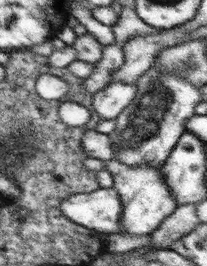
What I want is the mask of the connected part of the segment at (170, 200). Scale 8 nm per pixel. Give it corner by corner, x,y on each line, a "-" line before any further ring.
106,160
106,171
113,179
113,189
122,200
123,231
134,235
150,235
158,230
166,216
172,214
177,208
173,192
163,179
161,167
149,167
148,164
141,167
129,167
117,160

